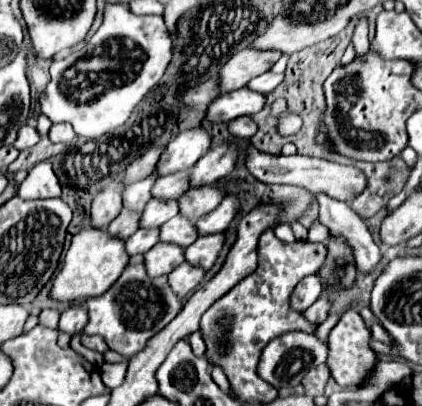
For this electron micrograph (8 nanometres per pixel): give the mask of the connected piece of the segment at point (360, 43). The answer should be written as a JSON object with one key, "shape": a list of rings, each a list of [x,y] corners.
{"shape":[[[365,16],[359,18],[357,26],[355,26],[355,32],[353,32],[353,44],[355,44],[355,56],[363,56],[369,48],[369,20]]]}

